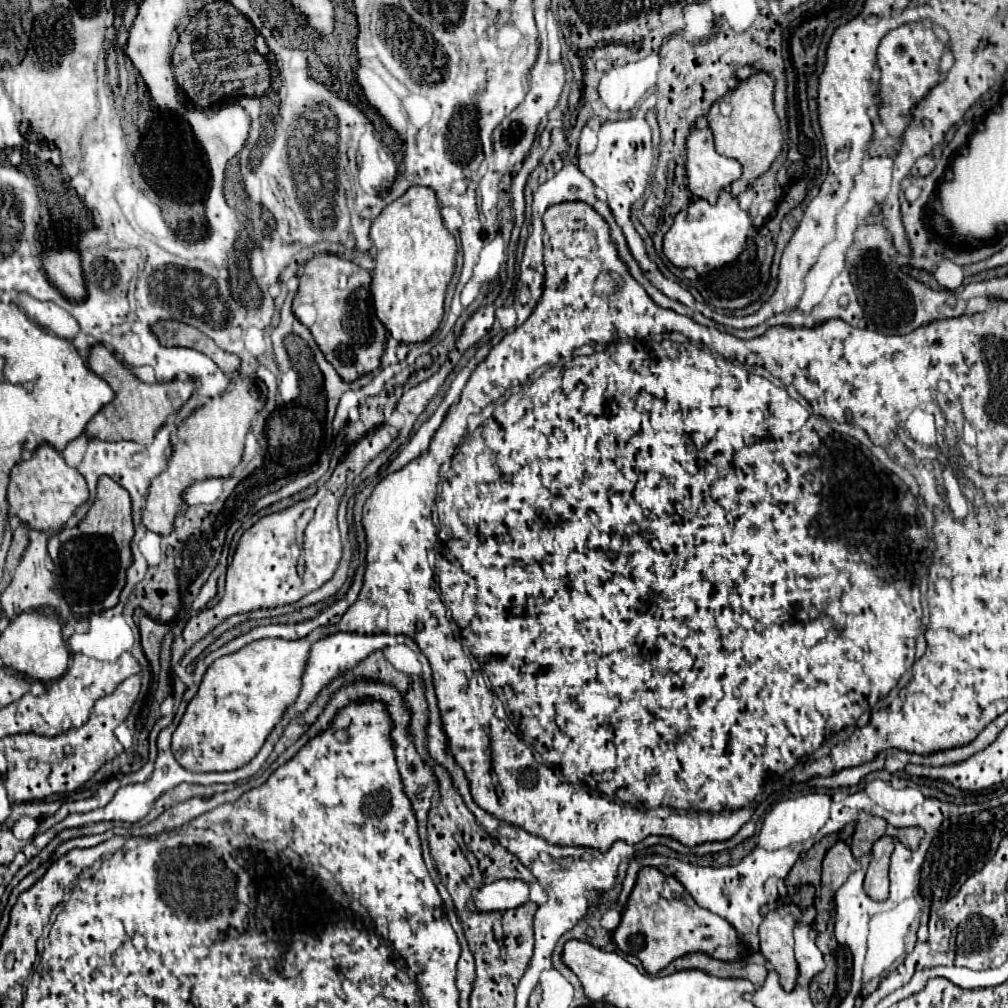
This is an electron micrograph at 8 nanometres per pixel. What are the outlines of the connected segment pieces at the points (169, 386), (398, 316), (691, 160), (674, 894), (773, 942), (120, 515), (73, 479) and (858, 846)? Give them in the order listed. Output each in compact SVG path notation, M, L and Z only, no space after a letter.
M94 345L88 355L88 365L96 375L100 375L116 393L114 401L102 407L86 425L86 435L98 437L104 441L116 441L116 439L128 439L142 445L150 445L156 431L166 423L170 415L174 415L186 401L188 401L196 389L194 380L170 381L170 383L142 383L136 379L124 363L120 363L114 353L110 353L104 345Z
M410 187L376 217L370 241L376 247L376 269L370 283L376 317L396 341L426 341L442 321L446 285L456 269L456 241L442 223L434 191Z
M710 127L704 129L692 129L686 139L686 177L688 177L688 189L692 195L706 199L708 203L716 203L718 193L730 185L734 179L738 179L742 173L742 167L736 159L728 159L714 149L714 139Z
M656 867L640 869L636 885L626 901L626 911L622 911L620 925L614 929L612 939L620 953L638 957L648 973L662 971L674 959L688 953L706 953L722 961L746 955L744 943L726 919L700 907L678 879L666 877Z
M784 905L770 911L760 929L760 953L772 963L774 971L780 975L780 985L784 991L792 991L798 975L794 961L794 937L792 929L800 919L800 909L796 905Z
M100 477L98 497L86 517L72 529L62 529L50 537L50 557L60 565L60 587L76 615L100 613L118 603L118 595L126 583L126 569L132 565L130 541L134 535L130 495L110 477Z
M48 443L40 445L32 453L32 459L16 463L10 473L10 485L8 485L10 515L16 515L22 523L28 523L32 529L40 531L62 529L76 511L76 507L80 507L86 501L88 501L88 487L84 477L74 467L68 467L62 453L58 453Z
M860 813L860 819L856 823L856 831L852 835L852 853L858 859L860 855L870 851L870 845L874 845L876 839L888 833L888 823L876 815Z

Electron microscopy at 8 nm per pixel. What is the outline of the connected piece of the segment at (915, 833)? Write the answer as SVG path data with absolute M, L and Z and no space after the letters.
M890 827L890 835L894 835L898 841L902 841L908 849L916 849L920 839L924 837L924 831L920 827L908 827L908 829L894 829Z

